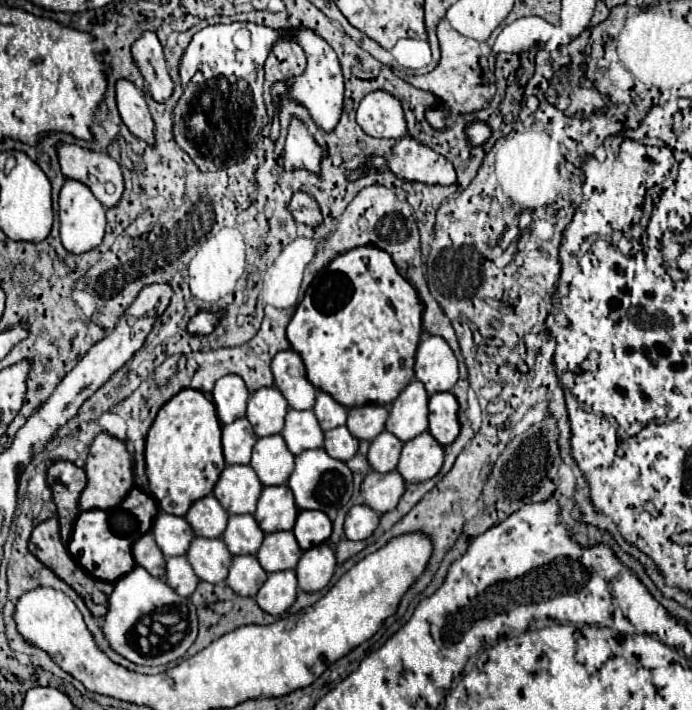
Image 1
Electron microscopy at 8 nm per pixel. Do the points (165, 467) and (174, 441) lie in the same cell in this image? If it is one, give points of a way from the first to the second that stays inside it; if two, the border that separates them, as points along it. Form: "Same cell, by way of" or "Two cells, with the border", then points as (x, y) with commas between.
Same cell, by way of (170, 455)

